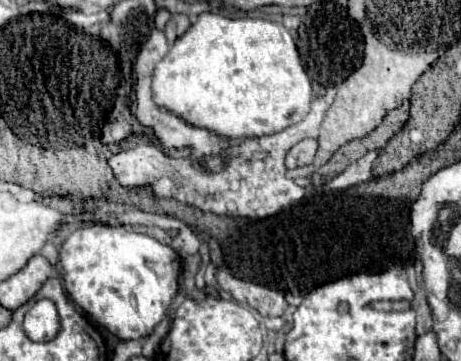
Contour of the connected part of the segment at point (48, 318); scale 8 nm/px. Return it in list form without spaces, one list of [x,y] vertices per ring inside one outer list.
[[[46,298],[38,300],[24,316],[24,332],[34,342],[54,339],[60,328],[60,318],[55,304]]]

